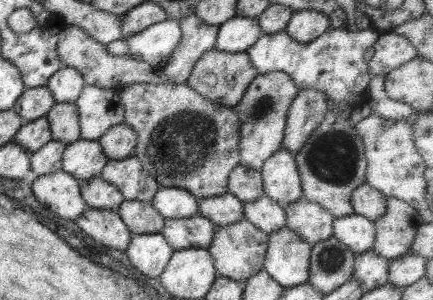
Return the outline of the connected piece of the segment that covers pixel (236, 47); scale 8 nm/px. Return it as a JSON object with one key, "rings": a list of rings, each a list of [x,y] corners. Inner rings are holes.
{"rings":[[[233,17],[218,26],[214,49],[225,53],[245,53],[261,34],[256,19]]]}

